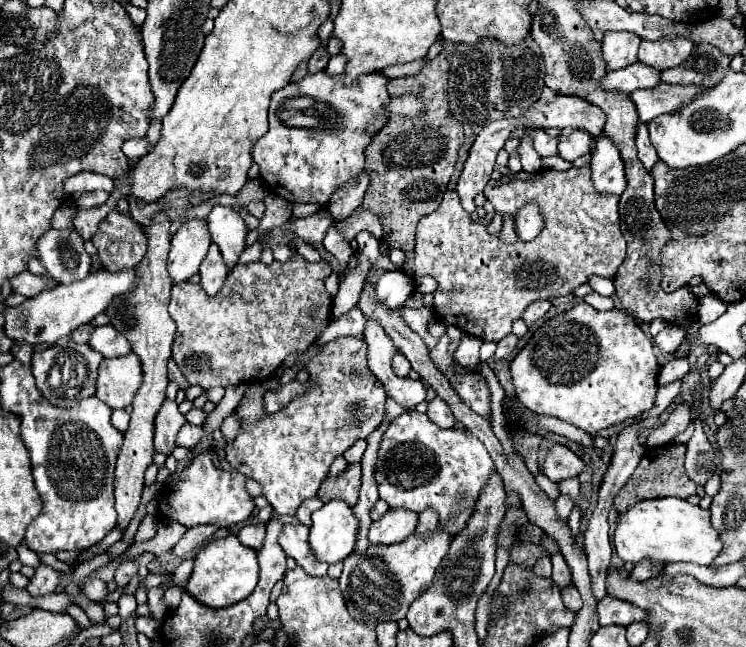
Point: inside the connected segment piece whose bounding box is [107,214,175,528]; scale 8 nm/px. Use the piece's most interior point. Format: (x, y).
(142, 318)

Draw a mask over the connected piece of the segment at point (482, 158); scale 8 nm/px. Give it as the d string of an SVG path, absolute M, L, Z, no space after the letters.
M511 118L497 120L497 122L491 122L489 126L485 126L479 132L479 136L475 138L475 142L469 150L469 158L465 162L465 168L463 168L457 188L455 188L465 212L473 214L477 210L473 200L487 186L491 172L495 168L497 152L503 148L505 140L515 130L515 126L517 126L515 118L513 120Z

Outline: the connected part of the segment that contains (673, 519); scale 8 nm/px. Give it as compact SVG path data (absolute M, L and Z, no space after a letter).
M671 496L659 500L641 500L627 512L619 514L613 546L623 562L637 564L641 560L649 560L653 566L671 562L693 562L709 566L723 550L719 532L711 526L709 510Z

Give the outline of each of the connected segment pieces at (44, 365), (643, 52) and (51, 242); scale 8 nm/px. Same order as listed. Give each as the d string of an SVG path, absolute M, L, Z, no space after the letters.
M57 344L43 352L35 352L33 356L33 376L37 380L37 388L41 394L55 406L69 408L77 404L81 398L95 394L95 380L97 380L97 368L101 364L103 356L97 350L91 350L87 344Z
M661 38L657 42L641 40L639 46L639 62L653 66L657 70L679 66L693 50L693 42L689 38Z
M75 228L71 230L47 230L37 242L37 258L61 284L83 280L91 268L91 256L83 248L83 238Z

